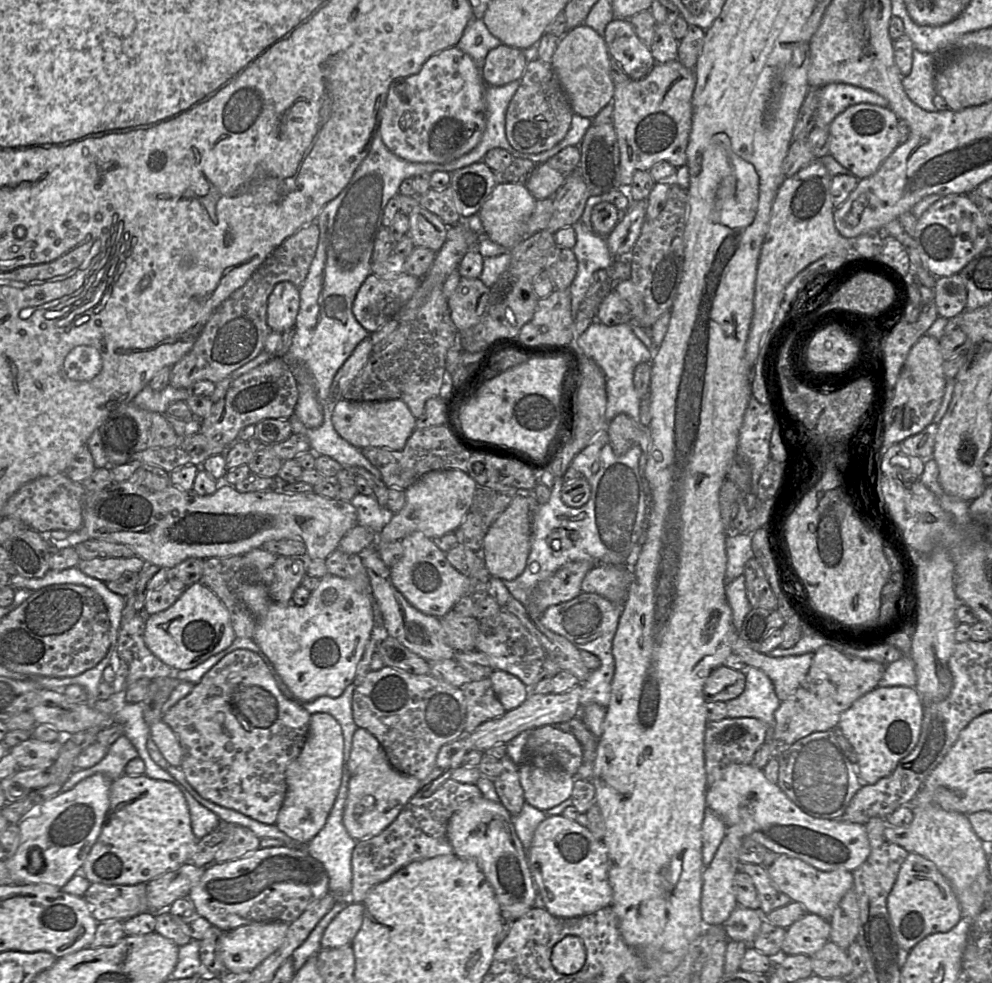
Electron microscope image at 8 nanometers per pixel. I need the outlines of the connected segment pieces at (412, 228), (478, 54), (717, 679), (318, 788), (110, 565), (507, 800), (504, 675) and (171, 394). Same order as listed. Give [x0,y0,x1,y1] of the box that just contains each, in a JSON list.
[[406,205,448,251],[456,18,501,70],[704,665,746,702],[275,713,343,844],[76,555,145,582],[494,754,525,817],[489,669,530,711],[131,384,187,414]]

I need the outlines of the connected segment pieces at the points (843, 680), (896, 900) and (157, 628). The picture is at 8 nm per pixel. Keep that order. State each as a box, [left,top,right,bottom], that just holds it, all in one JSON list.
[[766,645,886,758],[887,853,963,951],[145,581,235,671]]

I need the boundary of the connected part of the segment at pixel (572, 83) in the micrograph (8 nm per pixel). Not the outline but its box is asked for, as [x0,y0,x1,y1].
[551,24,615,119]

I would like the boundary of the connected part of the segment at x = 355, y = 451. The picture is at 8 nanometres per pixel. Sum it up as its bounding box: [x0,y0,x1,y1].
[291,402,381,479]

